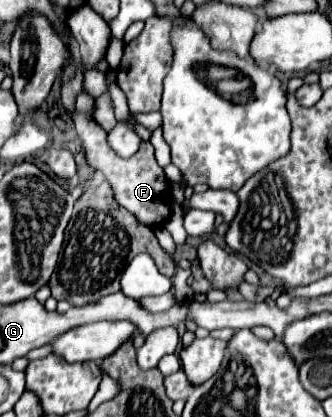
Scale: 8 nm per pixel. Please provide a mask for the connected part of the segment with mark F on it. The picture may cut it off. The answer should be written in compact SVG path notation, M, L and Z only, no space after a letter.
M71 62L61 72L61 78L63 78L63 86L61 86L63 106L69 110L69 114L75 120L75 128L77 128L77 134L81 138L81 146L85 148L87 162L95 170L101 170L105 174L105 178L111 182L113 190L115 190L117 202L123 208L127 208L129 212L133 212L143 224L147 224L147 226L159 226L159 224L167 222L167 218L171 214L171 208L169 208L169 188L171 188L171 182L165 178L163 168L157 164L157 160L153 156L151 142L143 142L141 148L139 148L139 152L137 152L137 156L133 156L133 158L122 158L118 156L113 152L113 148L109 148L107 134L95 122L89 122L89 118L83 116L83 114L75 114L73 102L75 102L75 94L81 92L81 82L83 82L81 68L73 76L73 62Z

